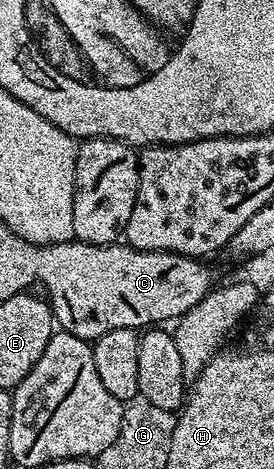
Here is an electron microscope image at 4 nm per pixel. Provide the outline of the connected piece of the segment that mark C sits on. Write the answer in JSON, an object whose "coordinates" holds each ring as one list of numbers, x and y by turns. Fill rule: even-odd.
{"coordinates":[[69,240,57,243,57,255,45,255,36,252,35,273,43,277,47,284,46,300,51,309,63,313,63,321,58,328,64,333,72,333,88,343,94,343,101,335,118,329,146,330,159,327,163,321,174,322,199,309,199,304,213,288,211,273,202,260,194,257,182,257,176,253,157,253,133,249,126,243,114,245,86,245,84,241]]}

